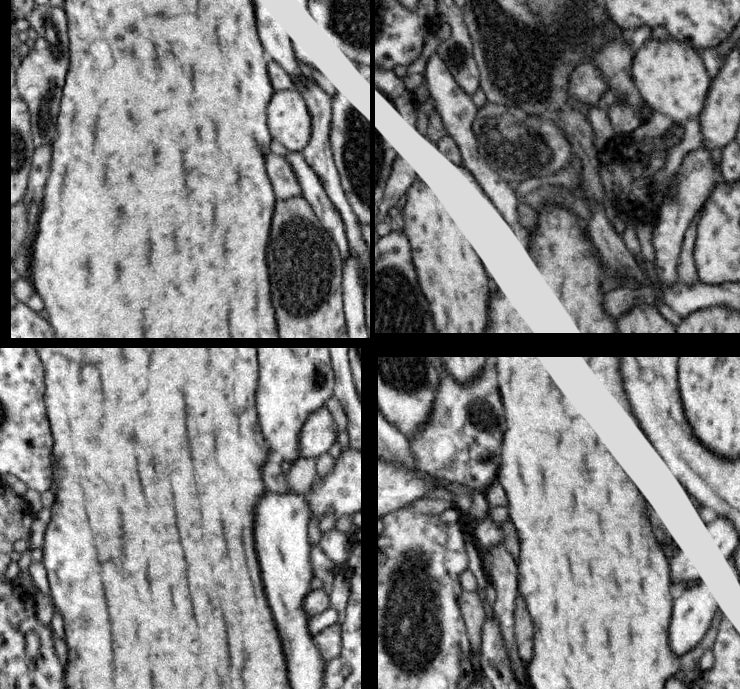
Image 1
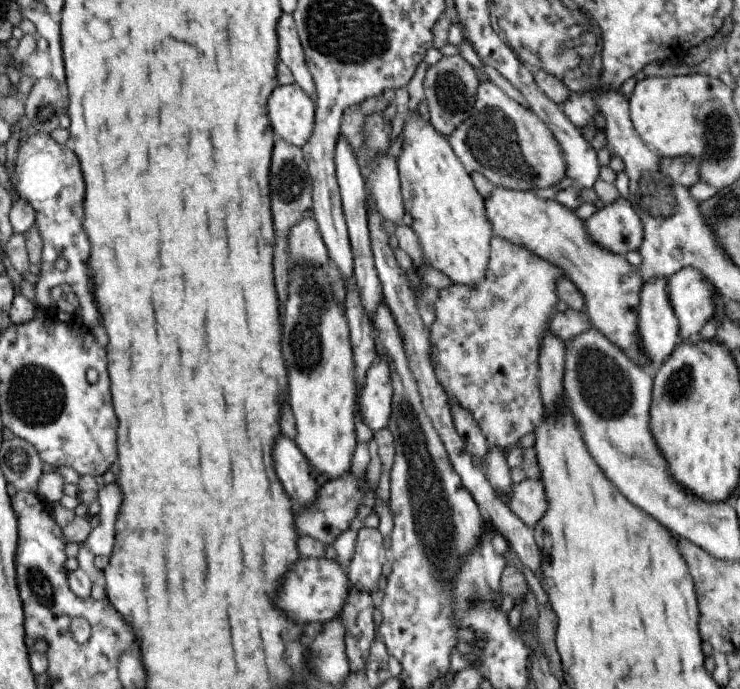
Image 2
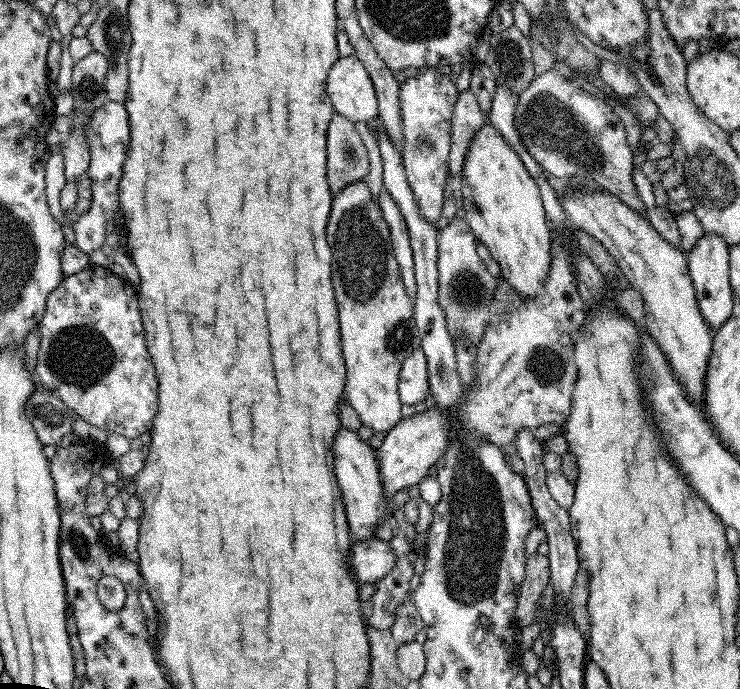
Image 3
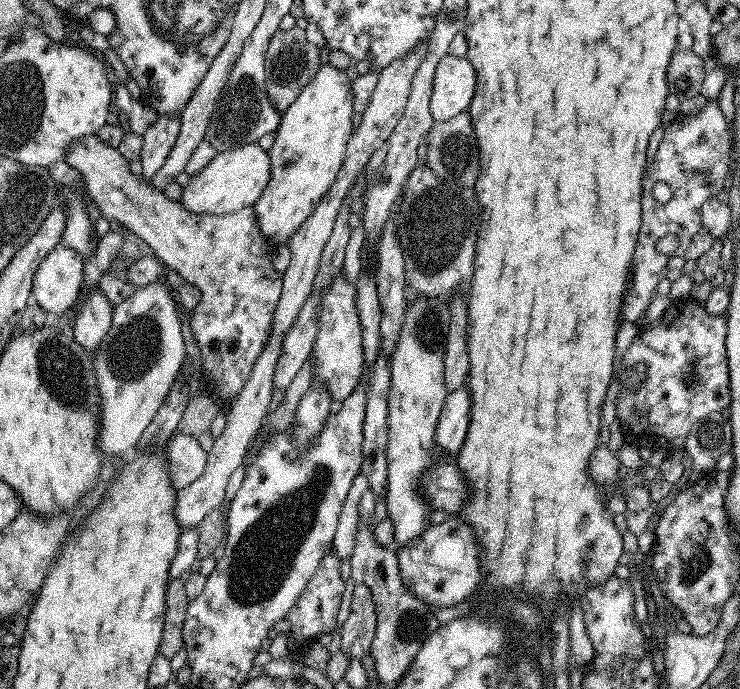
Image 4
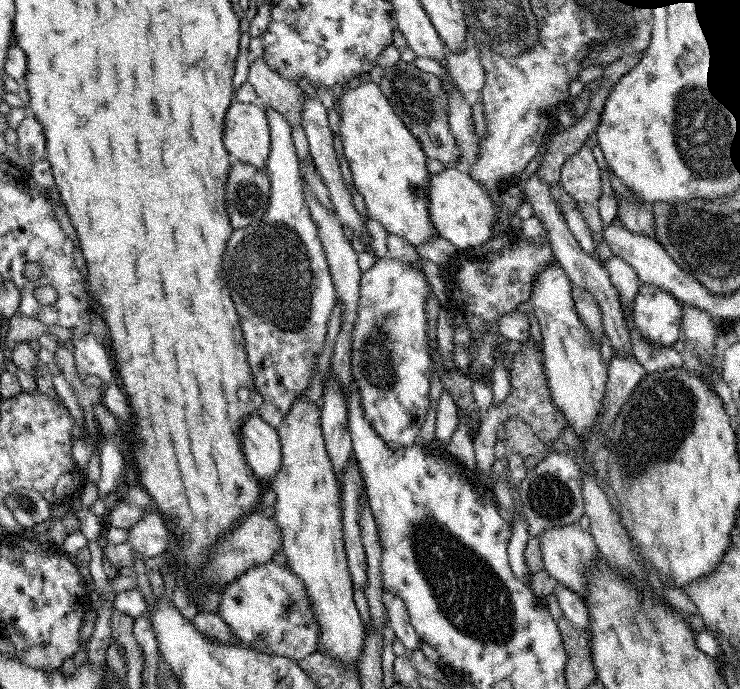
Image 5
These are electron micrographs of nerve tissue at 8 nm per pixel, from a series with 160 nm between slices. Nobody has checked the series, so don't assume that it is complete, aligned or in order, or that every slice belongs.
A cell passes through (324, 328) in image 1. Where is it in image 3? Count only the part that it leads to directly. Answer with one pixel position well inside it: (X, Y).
(377, 330)

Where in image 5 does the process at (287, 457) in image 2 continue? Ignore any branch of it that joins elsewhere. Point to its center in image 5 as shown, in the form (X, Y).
(260, 445)

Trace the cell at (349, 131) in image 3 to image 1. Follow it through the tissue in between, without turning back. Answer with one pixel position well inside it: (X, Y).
(283, 182)

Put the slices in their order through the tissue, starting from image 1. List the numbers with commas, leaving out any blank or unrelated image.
1, 3, 2, 4, 5

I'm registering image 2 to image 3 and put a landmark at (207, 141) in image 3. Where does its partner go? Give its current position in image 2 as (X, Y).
(156, 177)

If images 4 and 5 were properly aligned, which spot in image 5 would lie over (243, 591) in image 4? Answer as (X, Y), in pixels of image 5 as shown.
(504, 626)

